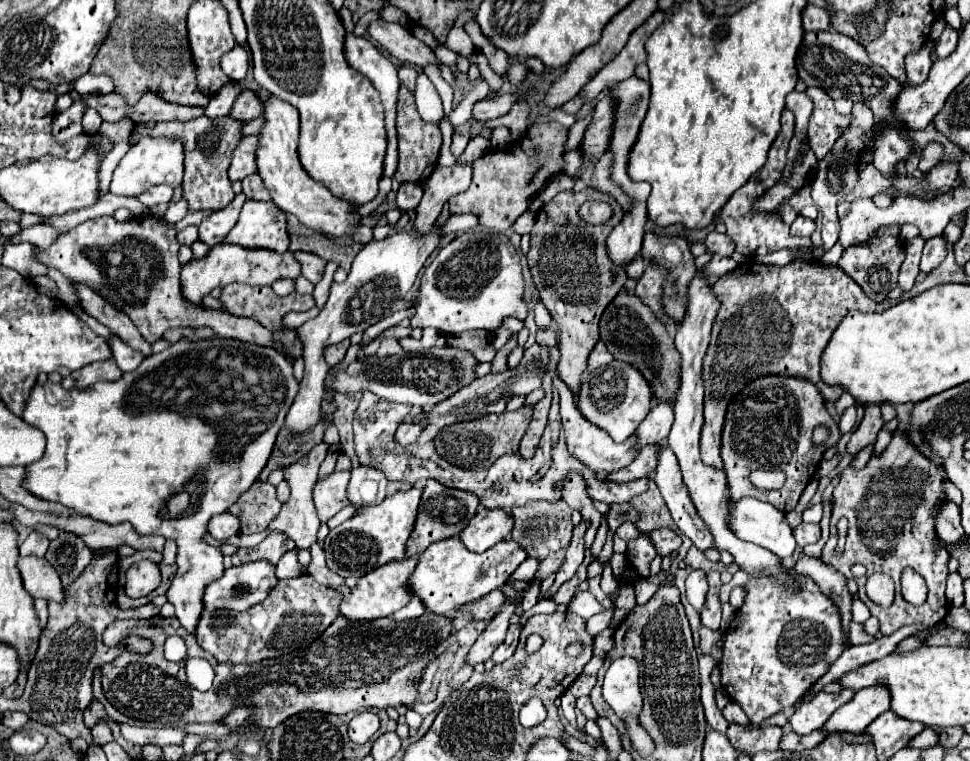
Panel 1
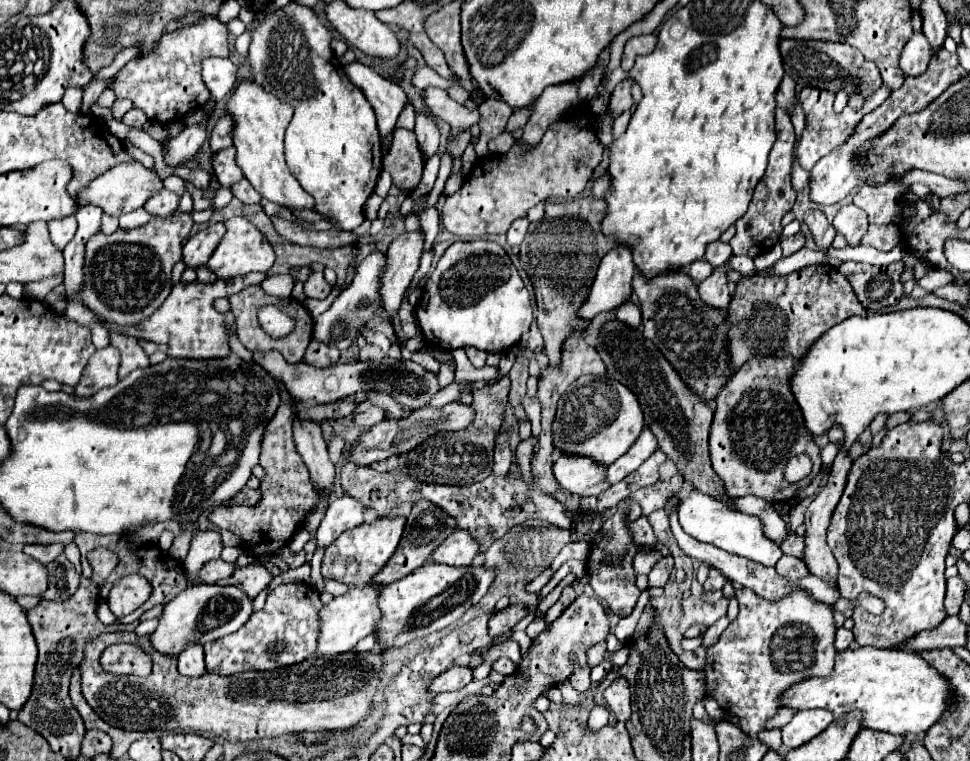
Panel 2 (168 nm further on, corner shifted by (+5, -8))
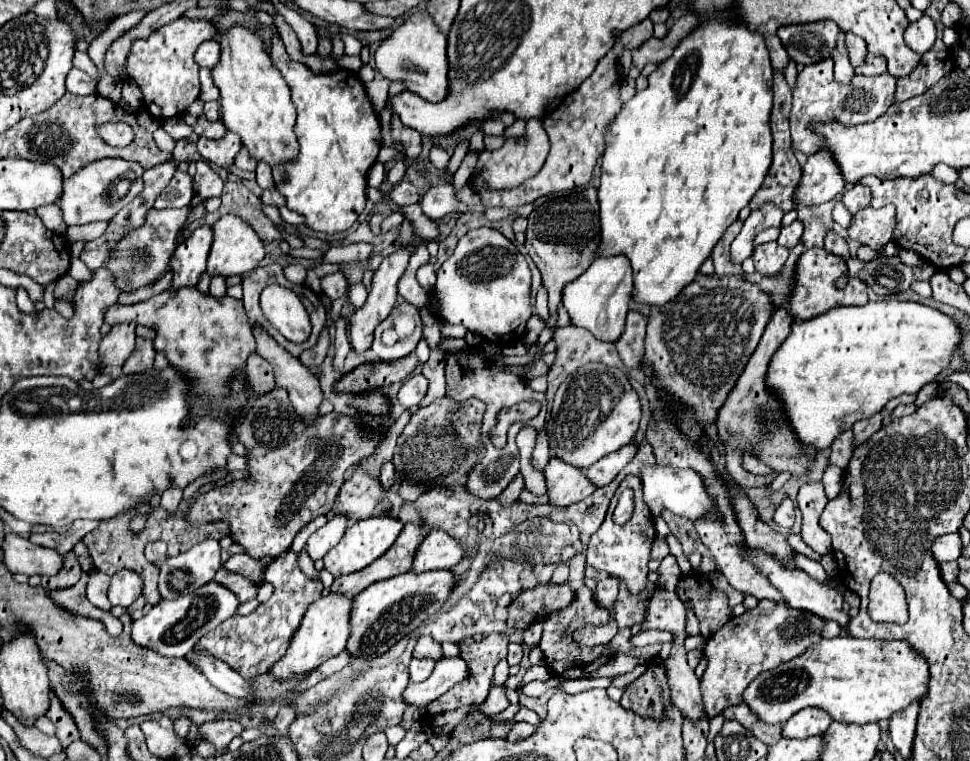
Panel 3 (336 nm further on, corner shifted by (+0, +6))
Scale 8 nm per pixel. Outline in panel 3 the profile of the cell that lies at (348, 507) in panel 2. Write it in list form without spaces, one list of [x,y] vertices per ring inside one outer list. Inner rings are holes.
[[[333,514],[323,528],[311,534],[311,538],[307,540],[307,552],[311,560],[323,558],[343,538],[347,526],[349,526],[349,518],[345,518],[345,514]]]

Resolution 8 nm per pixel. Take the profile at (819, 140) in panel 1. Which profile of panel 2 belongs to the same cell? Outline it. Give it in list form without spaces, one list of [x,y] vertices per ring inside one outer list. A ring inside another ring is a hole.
[[[882,84],[872,96],[868,96],[864,100],[864,106],[860,110],[852,110],[850,106],[846,106],[842,112],[836,114],[834,108],[832,108],[834,92],[820,90],[820,88],[804,88],[800,92],[800,102],[802,102],[802,108],[804,108],[804,114],[806,114],[806,128],[804,128],[800,140],[794,146],[794,156],[796,156],[798,164],[804,170],[812,170],[812,166],[820,158],[824,158],[828,152],[832,152],[832,148],[838,148],[840,144],[844,144],[850,138],[850,134],[854,132],[854,128],[858,126],[858,122],[864,118],[864,114],[870,114],[874,108],[878,108],[890,96],[890,92],[892,90],[886,84]]]

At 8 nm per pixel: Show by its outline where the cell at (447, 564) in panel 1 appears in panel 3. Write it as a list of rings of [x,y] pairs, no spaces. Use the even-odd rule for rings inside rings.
[[[413,570],[393,576],[381,582],[373,582],[361,594],[355,596],[351,612],[351,638],[347,640],[347,650],[355,656],[375,656],[387,652],[397,640],[417,630],[423,620],[439,614],[455,586],[455,574],[451,570],[429,570],[413,574]]]

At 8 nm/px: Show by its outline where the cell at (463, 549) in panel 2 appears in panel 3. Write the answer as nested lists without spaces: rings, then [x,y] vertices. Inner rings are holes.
[[[431,530],[429,536],[421,542],[411,570],[425,572],[425,570],[453,568],[461,562],[463,556],[465,550],[461,542],[457,542],[453,536],[445,534],[443,530]]]

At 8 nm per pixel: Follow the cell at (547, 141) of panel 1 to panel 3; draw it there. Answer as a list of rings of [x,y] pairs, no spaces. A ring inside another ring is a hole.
[[[647,18],[639,22],[637,26],[631,26],[623,32],[617,46],[613,46],[605,58],[597,64],[593,74],[571,94],[567,94],[559,108],[555,108],[551,114],[545,116],[545,130],[549,134],[551,150],[549,156],[541,168],[539,174],[525,180],[517,188],[505,188],[505,190],[487,190],[479,188],[477,196],[483,206],[501,206],[501,208],[519,208],[523,204],[529,204],[537,200],[539,196],[551,194],[551,192],[563,192],[571,188],[585,186],[591,180],[593,168],[597,158],[605,152],[605,134],[617,112],[621,110],[619,102],[619,74],[615,72],[615,60],[621,56],[623,48],[636,49],[653,36],[653,22]]]

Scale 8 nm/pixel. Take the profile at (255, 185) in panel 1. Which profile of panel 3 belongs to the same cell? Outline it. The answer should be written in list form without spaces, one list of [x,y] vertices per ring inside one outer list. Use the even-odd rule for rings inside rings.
[[[243,148],[243,150],[237,154],[237,158],[235,158],[235,166],[241,168],[241,170],[255,170],[255,168],[257,168],[257,160],[251,158],[251,156],[247,154],[247,150]]]

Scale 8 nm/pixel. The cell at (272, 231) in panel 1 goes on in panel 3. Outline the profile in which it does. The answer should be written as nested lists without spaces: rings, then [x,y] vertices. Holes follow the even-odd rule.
[[[225,214],[221,220],[213,224],[213,246],[207,260],[207,272],[211,276],[247,274],[255,270],[263,258],[265,258],[265,244],[261,242],[259,234],[249,226],[249,222],[243,222],[243,218],[237,218],[235,214]]]

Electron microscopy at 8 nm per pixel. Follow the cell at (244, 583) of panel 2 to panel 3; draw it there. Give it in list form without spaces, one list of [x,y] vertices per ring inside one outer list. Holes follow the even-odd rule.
[[[219,568],[219,570],[217,570],[215,580],[217,580],[219,584],[231,588],[231,590],[237,594],[239,602],[247,602],[247,600],[255,598],[255,596],[257,596],[257,590],[261,588],[261,586],[257,586],[257,582],[253,582],[251,578],[245,578],[243,574],[233,574],[233,572],[225,570],[225,568]]]

